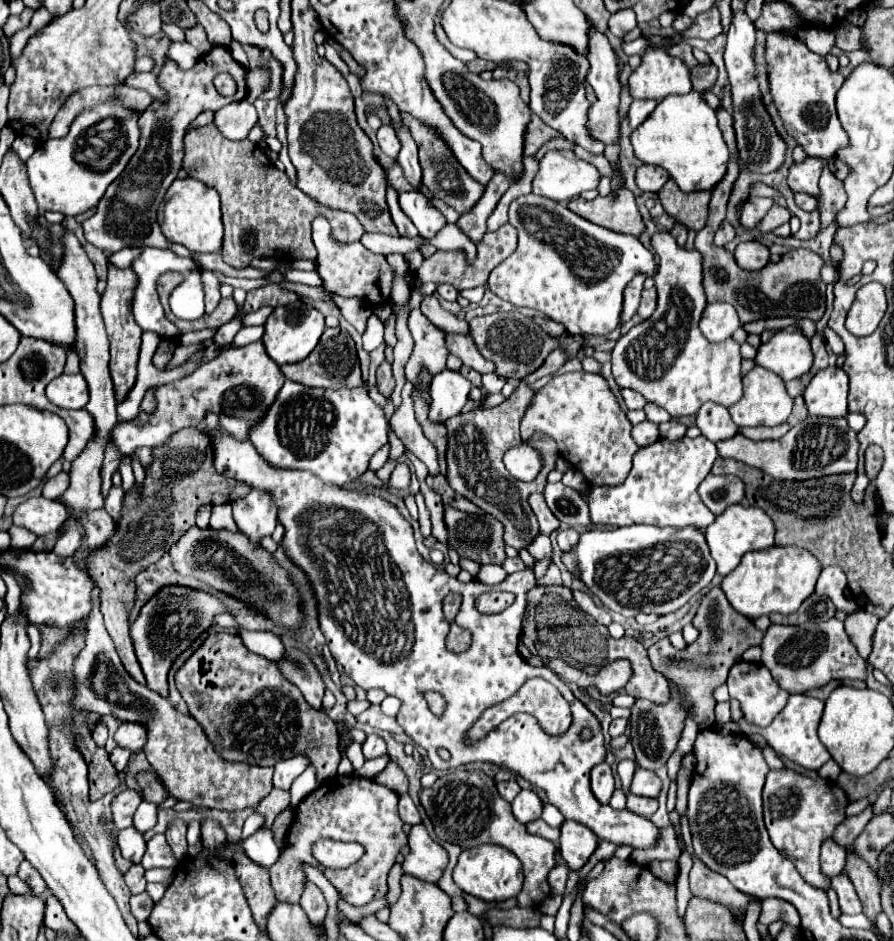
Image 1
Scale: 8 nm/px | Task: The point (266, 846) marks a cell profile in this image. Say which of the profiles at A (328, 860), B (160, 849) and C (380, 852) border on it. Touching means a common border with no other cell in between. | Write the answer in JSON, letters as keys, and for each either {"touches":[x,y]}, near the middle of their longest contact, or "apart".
{"A":"apart","B":"apart","C":{"touches":[275,861]}}

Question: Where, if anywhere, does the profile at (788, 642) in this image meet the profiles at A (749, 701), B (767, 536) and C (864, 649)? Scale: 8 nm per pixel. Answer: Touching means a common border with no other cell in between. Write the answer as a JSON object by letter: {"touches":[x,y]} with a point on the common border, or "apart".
{"A":{"touches":[774,679]},"B":"apart","C":{"touches":[852,642]}}

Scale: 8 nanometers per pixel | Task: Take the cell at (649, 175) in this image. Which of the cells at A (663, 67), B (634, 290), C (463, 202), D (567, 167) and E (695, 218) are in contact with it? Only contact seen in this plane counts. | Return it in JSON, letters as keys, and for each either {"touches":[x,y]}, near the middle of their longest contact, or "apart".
{"A":"apart","B":"apart","C":"apart","D":"apart","E":{"touches":[663,185]}}

